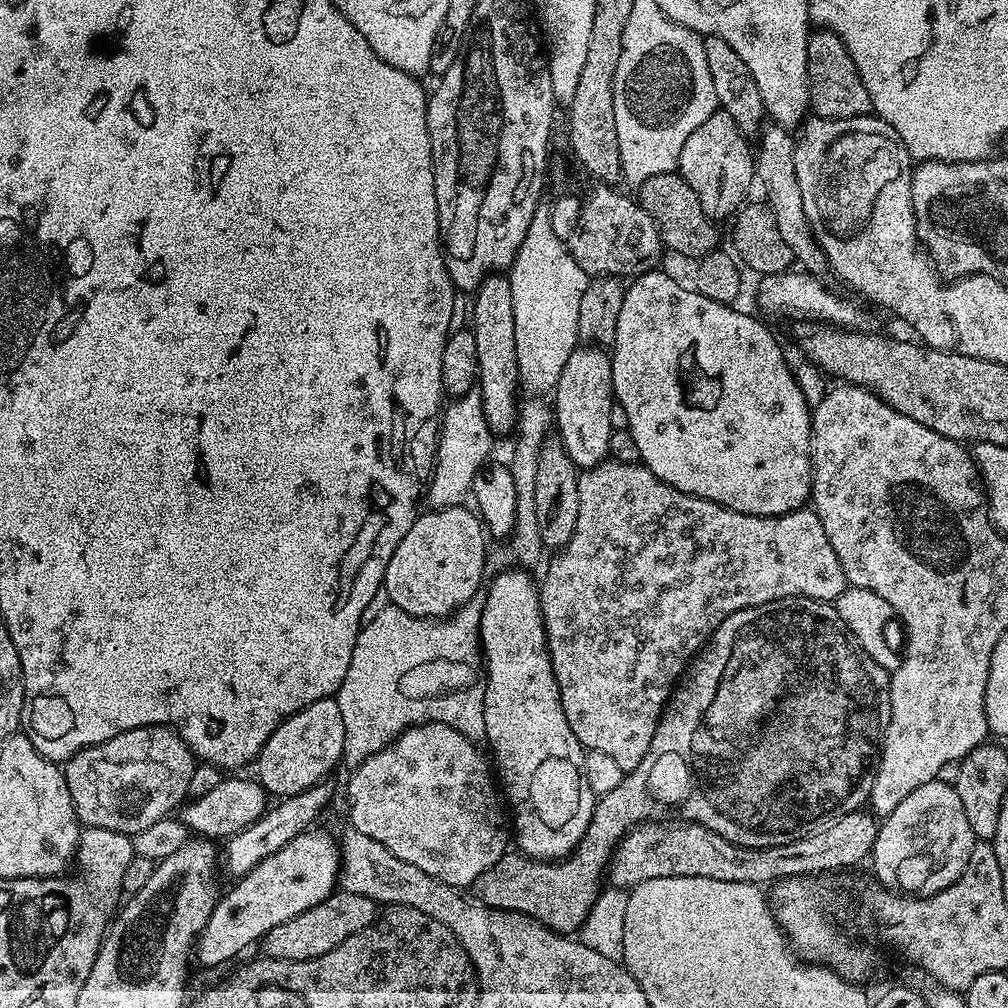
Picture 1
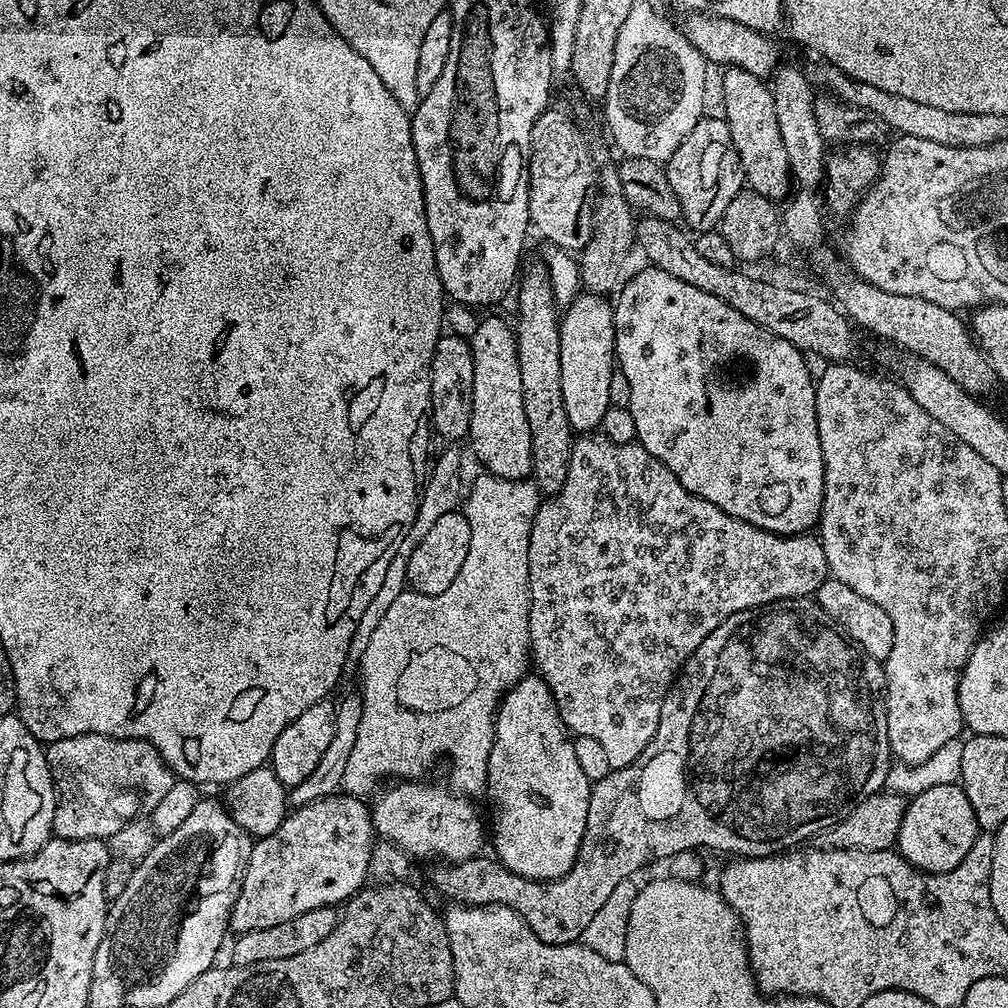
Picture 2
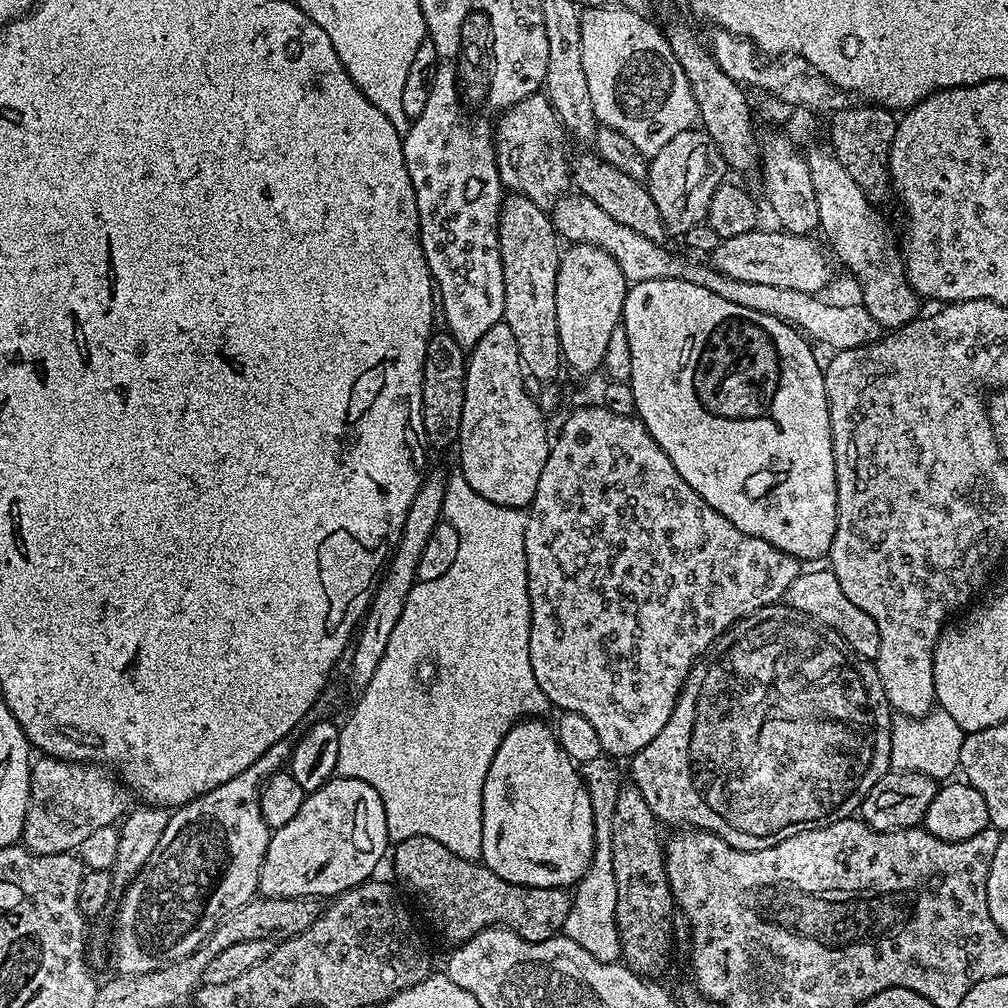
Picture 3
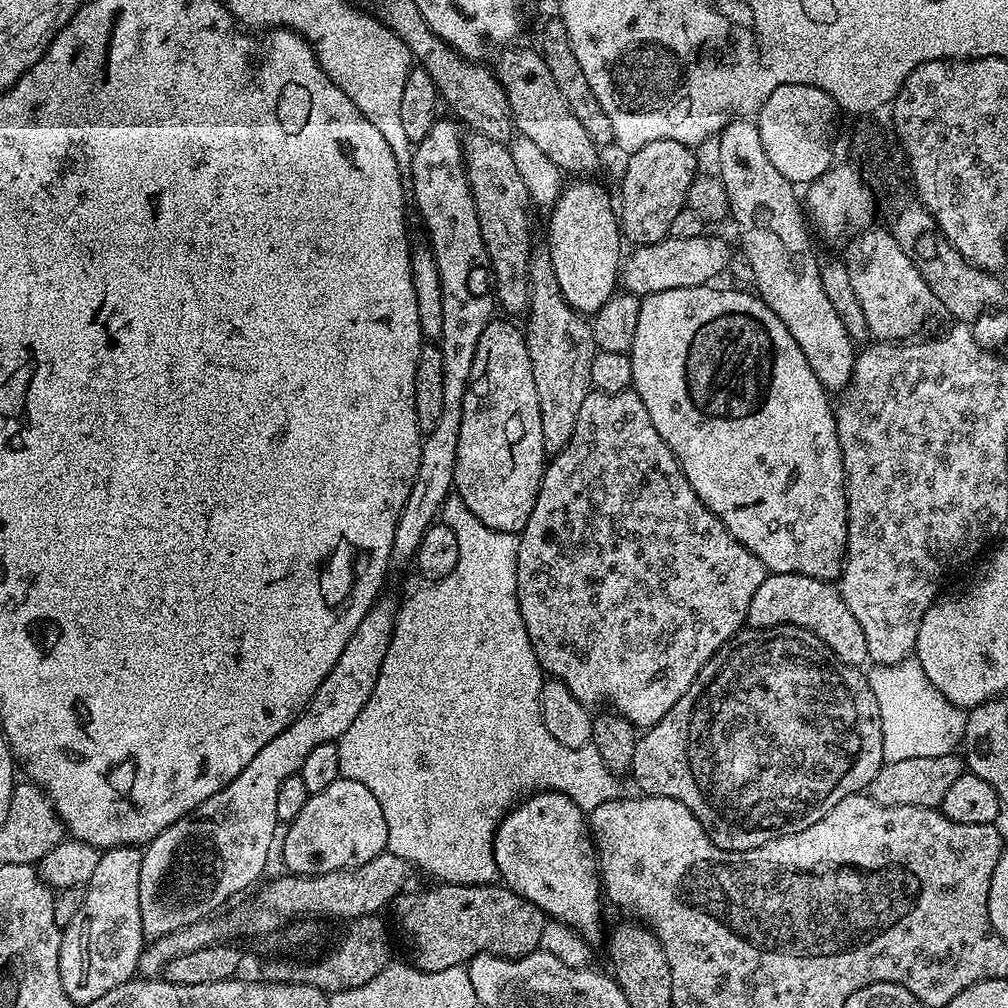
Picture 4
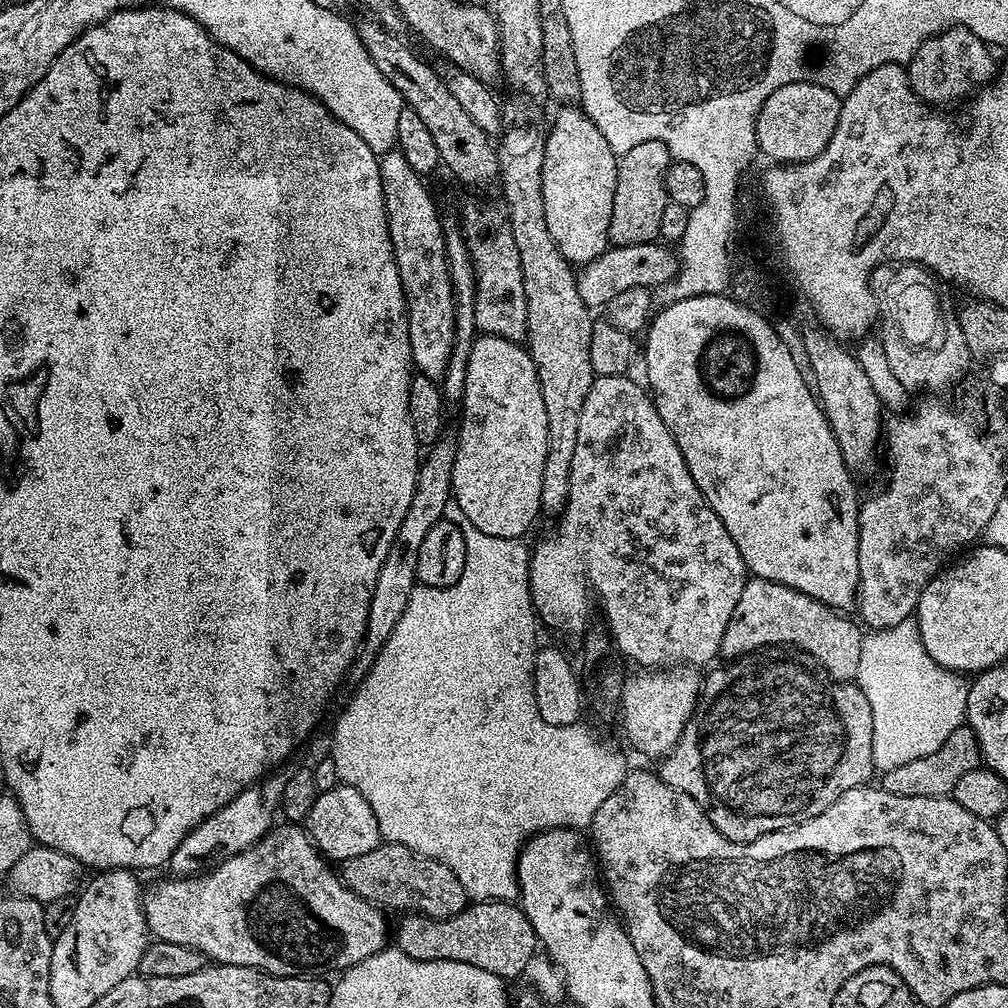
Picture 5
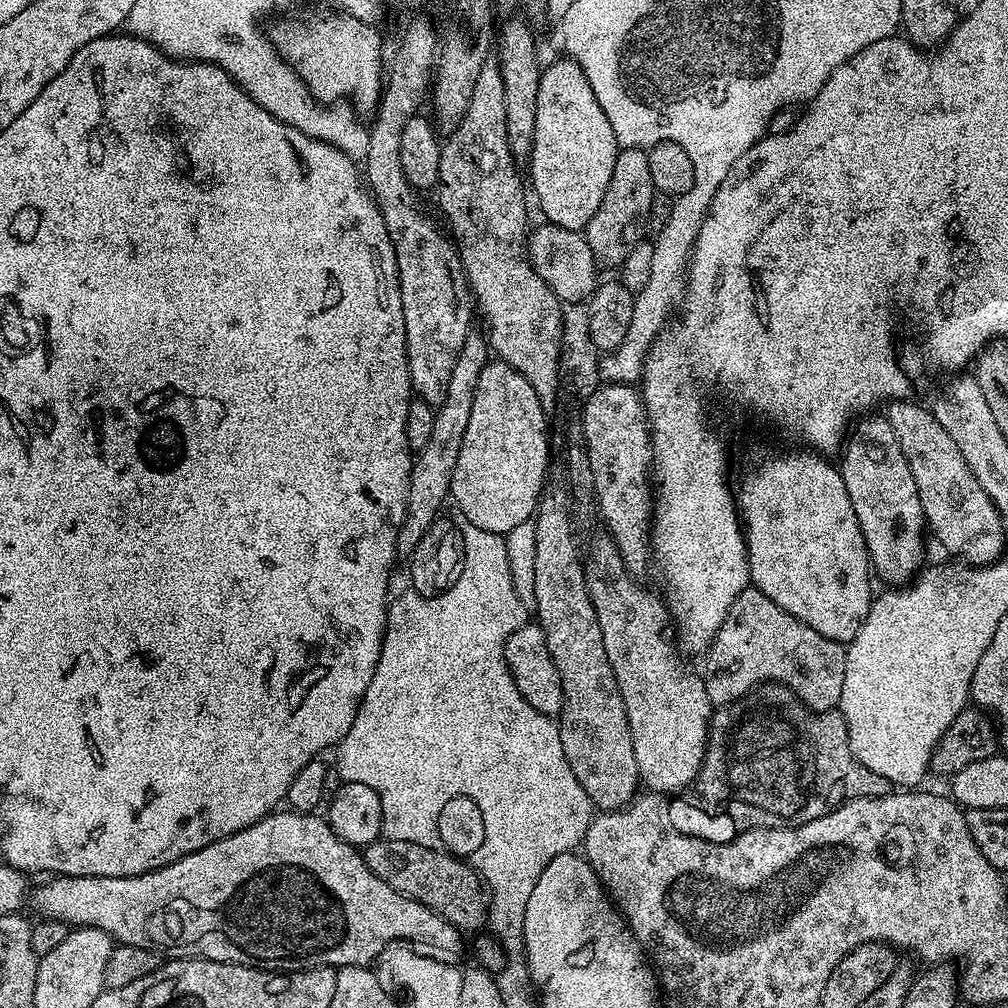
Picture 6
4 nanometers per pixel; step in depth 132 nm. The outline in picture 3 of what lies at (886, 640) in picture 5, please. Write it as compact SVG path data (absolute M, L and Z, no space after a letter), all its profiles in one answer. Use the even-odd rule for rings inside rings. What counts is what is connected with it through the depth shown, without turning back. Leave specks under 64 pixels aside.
M933 710L927 716L919 718L897 715L892 722L891 767L902 772L926 774L937 782L947 781L955 777L952 775L957 775L965 735L958 722L950 718L950 714L939 710Z

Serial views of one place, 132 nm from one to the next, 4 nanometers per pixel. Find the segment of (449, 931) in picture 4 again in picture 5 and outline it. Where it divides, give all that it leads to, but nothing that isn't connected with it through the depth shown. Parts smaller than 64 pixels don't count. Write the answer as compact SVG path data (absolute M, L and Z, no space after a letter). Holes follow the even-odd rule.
M472 902L458 915L445 920L431 920L429 916L419 914L404 914L399 918L400 925L394 928L394 944L412 962L457 960L478 966L478 970L490 970L490 974L511 982L515 976L516 979L523 977L526 962L530 962L530 958L538 952L534 926L516 902Z

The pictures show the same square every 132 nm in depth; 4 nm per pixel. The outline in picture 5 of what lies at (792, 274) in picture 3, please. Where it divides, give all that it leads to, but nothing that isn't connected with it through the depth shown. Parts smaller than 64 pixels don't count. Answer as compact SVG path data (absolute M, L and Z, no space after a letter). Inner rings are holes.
M660 242L621 248L610 246L599 258L579 269L576 285L582 302L589 310L603 309L612 298L617 297L624 290L630 290L631 287L656 290L675 280L678 271L678 256L673 249L671 252L668 248L671 247Z

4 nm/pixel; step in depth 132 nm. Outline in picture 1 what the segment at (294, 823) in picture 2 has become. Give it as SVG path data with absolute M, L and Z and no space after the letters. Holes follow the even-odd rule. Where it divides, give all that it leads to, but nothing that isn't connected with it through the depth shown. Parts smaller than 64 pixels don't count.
M309 830L293 840L288 840L282 850L270 854L254 870L250 870L245 876L239 877L236 884L228 893L221 895L217 901L204 931L198 937L198 943L194 949L195 959L200 959L208 968L216 968L227 960L232 960L243 948L248 948L252 943L263 941L264 936L274 926L282 926L282 922L290 922L302 910L310 910L310 906L318 906L318 902L331 896L338 884L340 875L340 850L335 839L332 840L324 832Z

